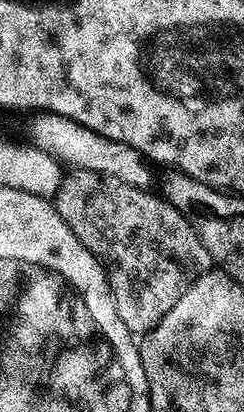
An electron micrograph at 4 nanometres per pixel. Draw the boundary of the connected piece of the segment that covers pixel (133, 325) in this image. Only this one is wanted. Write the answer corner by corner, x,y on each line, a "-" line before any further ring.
72,169
61,178
54,196
54,206
62,221
70,225
74,237
90,249
94,258
104,264
118,317
122,317
122,325
133,333
147,333
157,327
162,317
178,305
182,293
210,267
208,251
201,245
188,217
166,198
152,194
151,190
134,189
134,185
126,185
126,181
100,175
97,171

